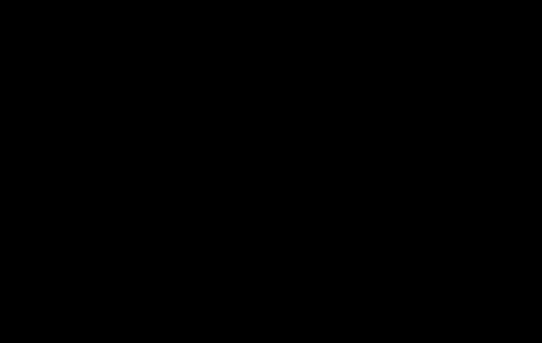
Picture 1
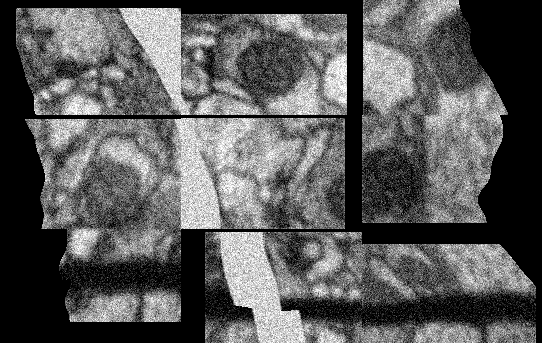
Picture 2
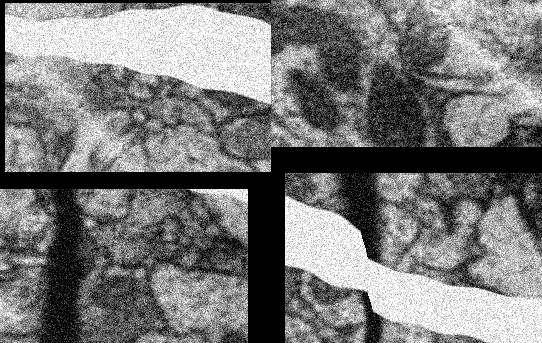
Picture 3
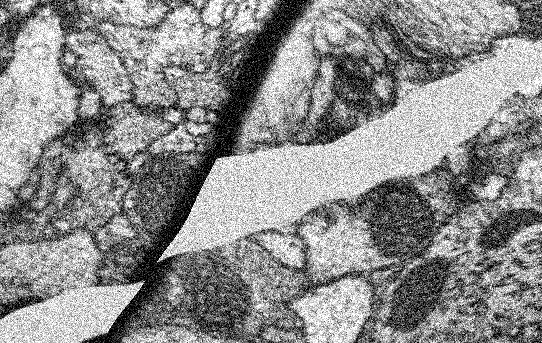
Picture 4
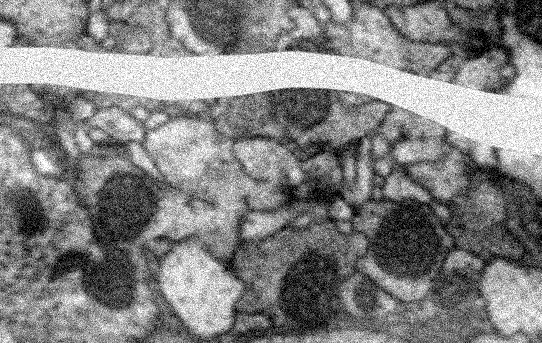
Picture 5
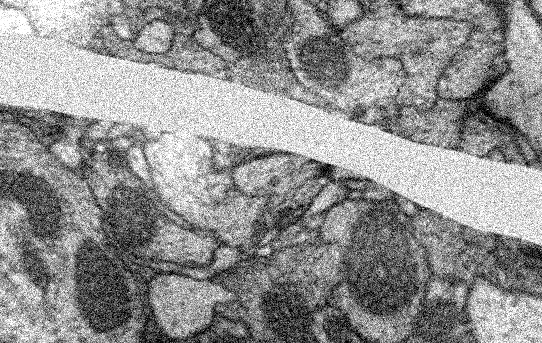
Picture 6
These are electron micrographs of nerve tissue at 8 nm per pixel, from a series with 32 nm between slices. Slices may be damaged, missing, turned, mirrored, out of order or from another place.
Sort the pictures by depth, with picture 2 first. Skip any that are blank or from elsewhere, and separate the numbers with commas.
2, 5, 4, 6, 3

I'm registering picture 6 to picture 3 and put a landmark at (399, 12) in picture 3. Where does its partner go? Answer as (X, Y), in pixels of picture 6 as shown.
(102, 189)

